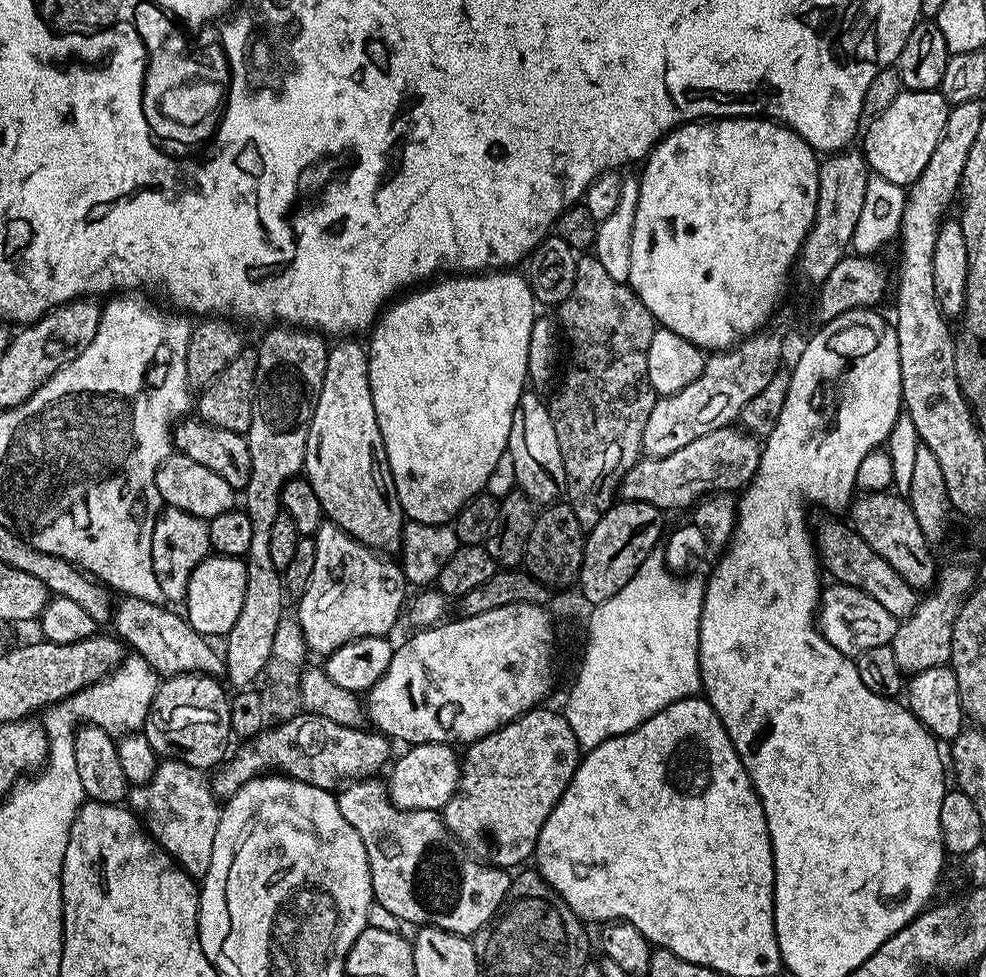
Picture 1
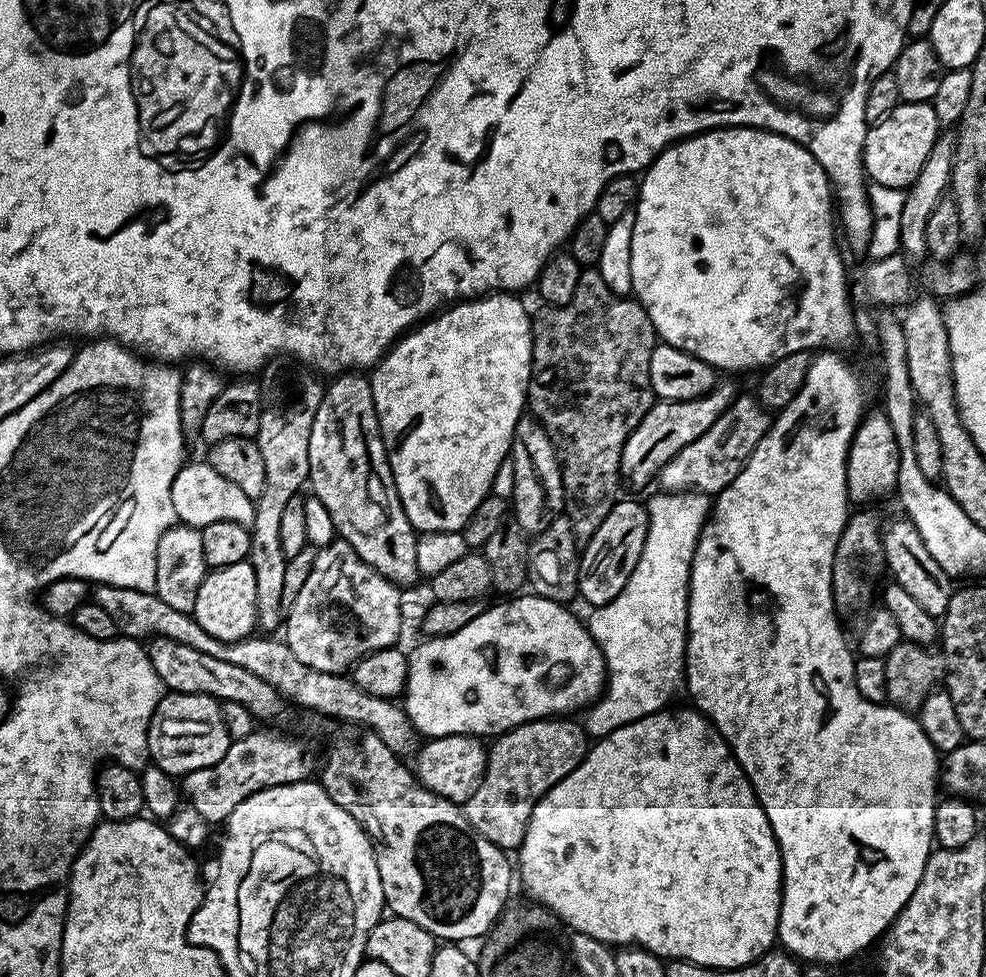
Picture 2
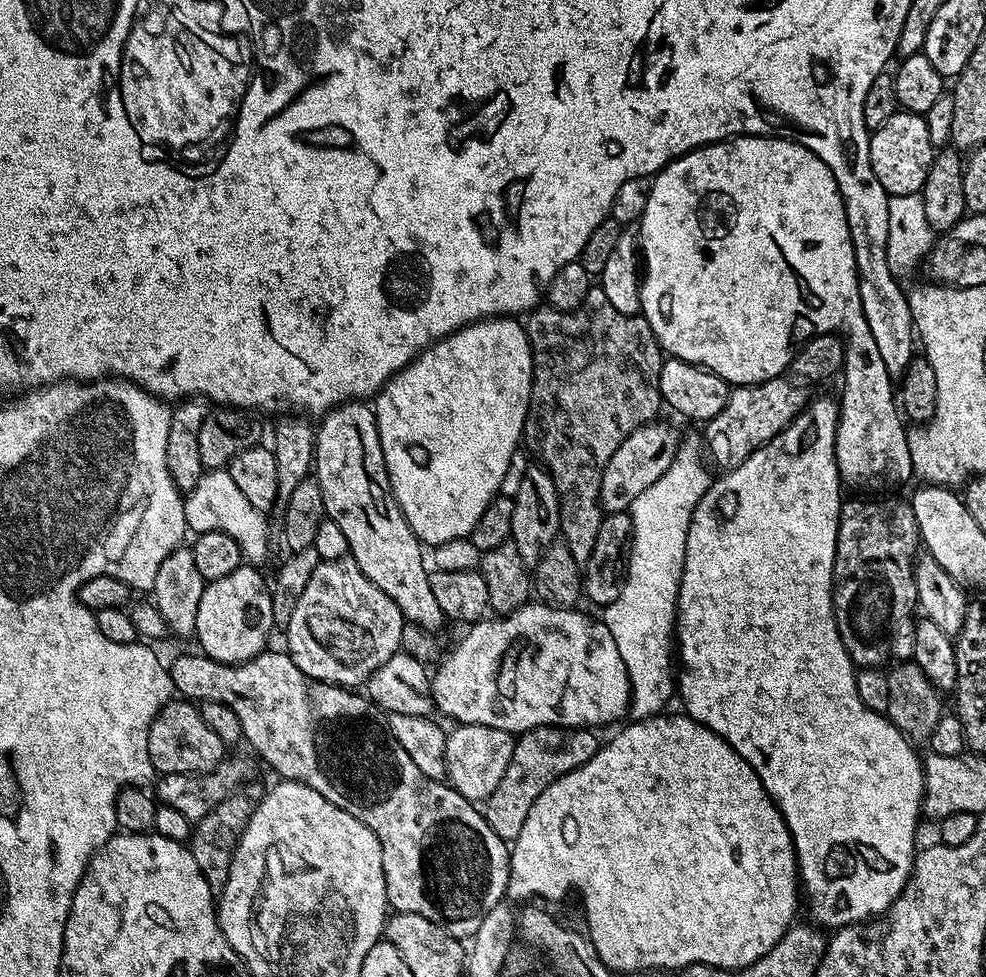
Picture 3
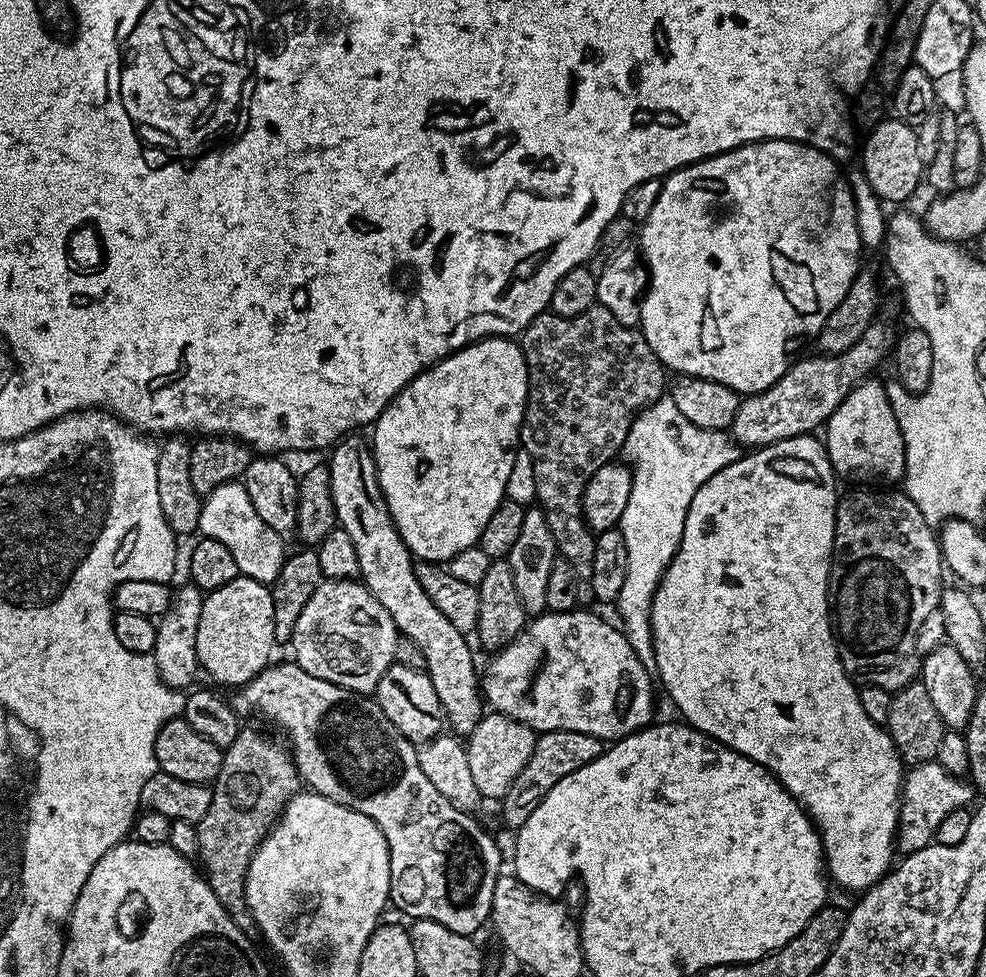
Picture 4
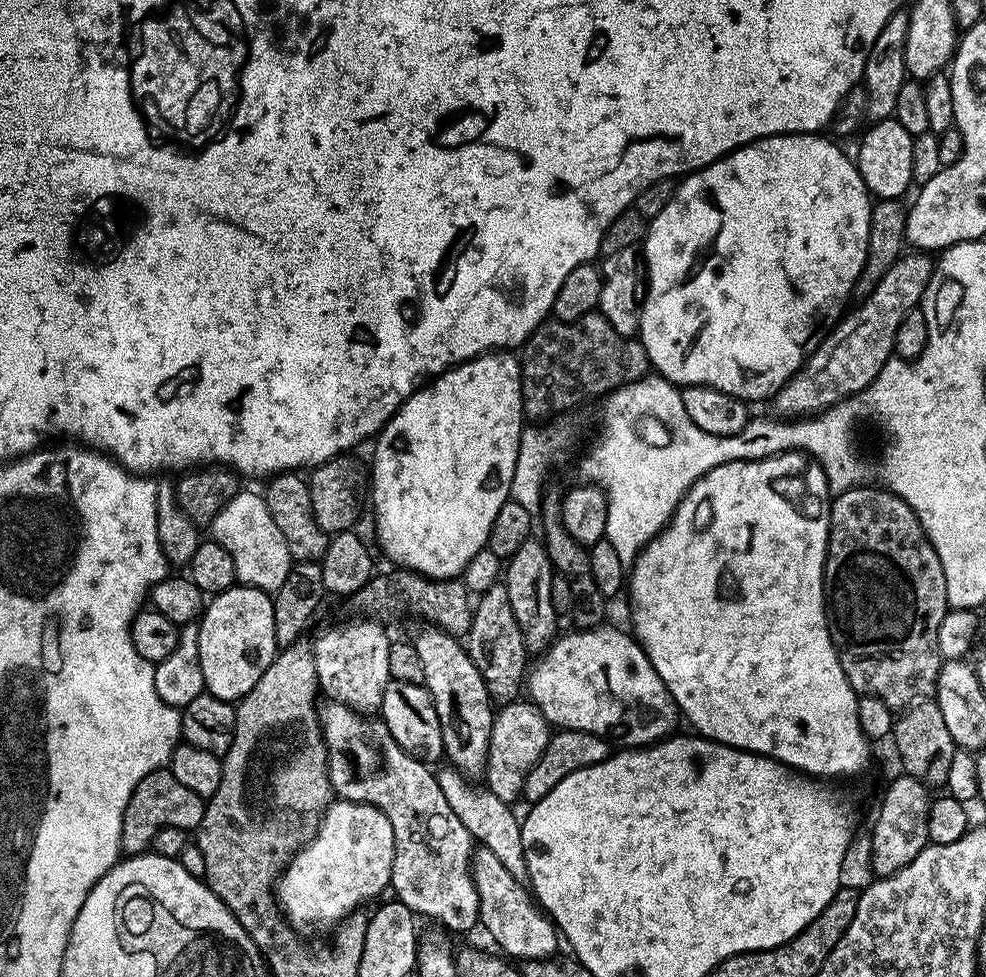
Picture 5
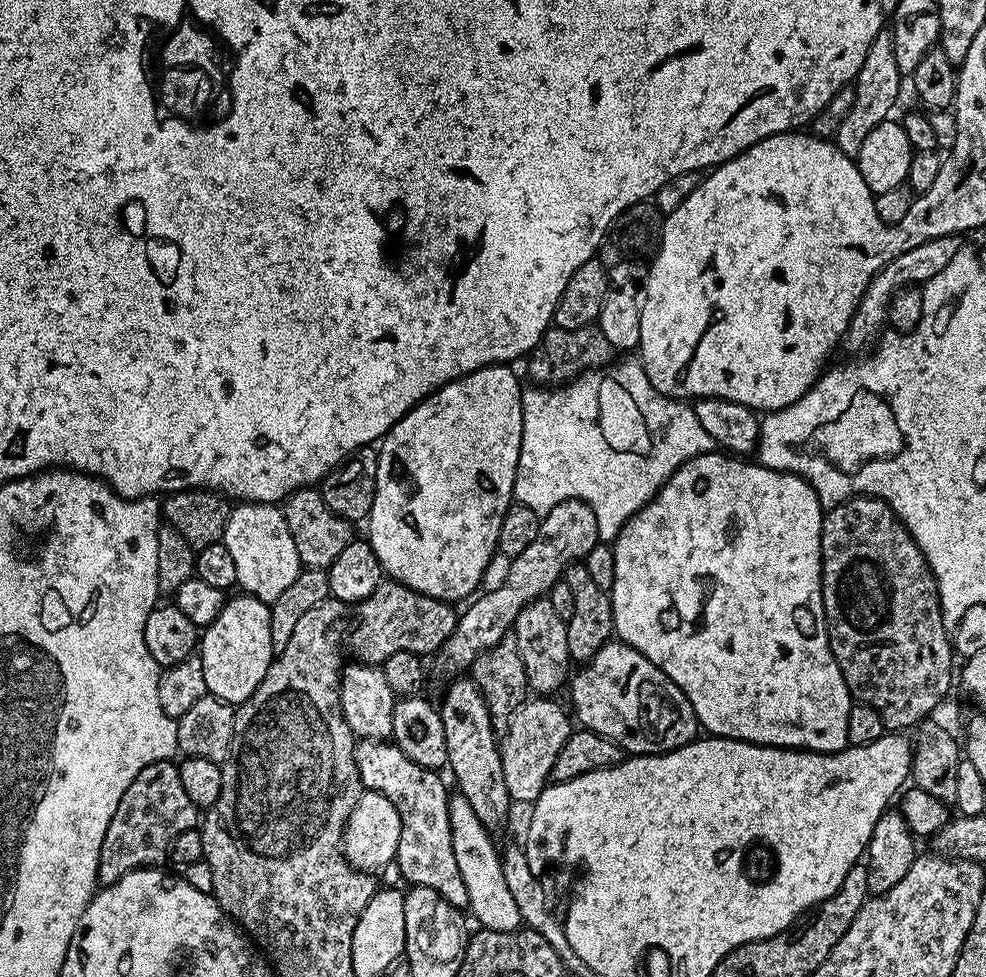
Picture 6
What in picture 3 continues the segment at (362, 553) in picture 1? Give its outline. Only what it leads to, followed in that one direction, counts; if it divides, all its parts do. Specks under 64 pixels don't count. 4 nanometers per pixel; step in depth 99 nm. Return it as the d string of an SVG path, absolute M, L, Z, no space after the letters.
M350 558L343 560L326 560L320 563L310 574L310 582L306 582L306 590L302 590L302 598L298 598L298 606L294 606L294 615L290 618L286 635L288 646L286 652L292 657L299 670L312 680L320 680L324 684L338 684L349 690L363 685L395 652L400 651L400 639L405 626L403 614L394 606L394 602Z

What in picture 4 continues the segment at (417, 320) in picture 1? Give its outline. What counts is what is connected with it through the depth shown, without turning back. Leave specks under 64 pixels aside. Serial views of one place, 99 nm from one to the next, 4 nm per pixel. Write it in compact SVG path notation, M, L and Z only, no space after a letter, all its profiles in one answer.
M489 336L486 340L475 340L472 344L467 344L465 348L459 348L457 352L450 353L446 358L433 364L432 367L419 372L388 403L386 410L382 410L382 414L376 419L376 423L371 429L372 436L370 435L370 447L372 456L376 460L378 482L386 506L390 510L390 518L394 522L398 534L404 539L404 545L417 561L446 562L450 558L454 558L454 554L462 554L462 550L475 548L479 545L480 535L483 528L486 527L490 514L494 514L494 510L498 510L498 506L506 498L506 482L512 477L512 467L520 444L520 427L524 421L524 407L527 397L528 367L519 343L512 338Z

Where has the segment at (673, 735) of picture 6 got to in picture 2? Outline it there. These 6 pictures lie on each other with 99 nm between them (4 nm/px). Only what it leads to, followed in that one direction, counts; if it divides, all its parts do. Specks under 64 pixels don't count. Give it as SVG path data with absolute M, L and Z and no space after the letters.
M516 594L511 598L504 598L501 604L496 604L493 606L485 607L484 612L482 614L478 614L478 618L474 618L474 622L470 622L466 626L462 626L462 630L458 630L455 634L450 634L449 636L434 636L431 638L421 639L421 644L417 646L416 649L411 649L410 655L408 657L408 677L406 678L406 682L404 683L404 691L402 693L402 707L406 715L410 718L410 722L415 726L417 733L421 737L424 738L435 738L437 736L475 736L477 738L485 738L484 736L488 736L487 738L495 738L501 736L504 732L510 731L512 728L517 728L518 726L522 726L526 722L530 722L531 720L547 720L549 718L560 718L565 714L576 714L572 712L579 713L581 710L587 709L589 706L596 703L597 700L600 699L601 696L604 695L604 689L608 682L608 667L606 666L606 662L604 661L604 655L602 654L602 650L598 646L598 642L594 637L588 633L588 625L585 623L583 619L579 620L578 617L575 616L574 613L571 612L571 607L559 604L558 602L554 602L550 598L542 598L541 596L535 594L527 594L528 596L524 596L525 594Z

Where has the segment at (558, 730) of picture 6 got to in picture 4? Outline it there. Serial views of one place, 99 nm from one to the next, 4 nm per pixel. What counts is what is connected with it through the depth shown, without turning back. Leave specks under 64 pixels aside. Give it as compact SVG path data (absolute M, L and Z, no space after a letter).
M489 711L481 715L478 726L466 737L468 749L468 762L470 775L474 777L474 786L478 786L481 797L485 801L499 801L510 790L514 778L522 774L526 762L534 754L537 733L522 721L509 716L503 716L500 712Z

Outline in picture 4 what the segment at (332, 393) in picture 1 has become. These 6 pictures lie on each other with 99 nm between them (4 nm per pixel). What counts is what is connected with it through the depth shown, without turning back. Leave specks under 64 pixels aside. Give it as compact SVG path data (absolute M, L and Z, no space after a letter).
M349 434L331 449L332 461L326 467L330 474L330 486L334 498L334 510L338 527L350 534L354 551L358 554L359 579L364 587L382 602L386 614L394 622L399 635L410 638L426 657L426 671L440 704L444 707L447 727L457 737L466 738L478 726L482 715L482 684L478 679L478 664L472 661L469 637L454 627L454 622L430 602L430 594L422 590L422 582L416 577L414 557L404 545L390 518L390 510L378 482L376 460L367 439L360 434Z

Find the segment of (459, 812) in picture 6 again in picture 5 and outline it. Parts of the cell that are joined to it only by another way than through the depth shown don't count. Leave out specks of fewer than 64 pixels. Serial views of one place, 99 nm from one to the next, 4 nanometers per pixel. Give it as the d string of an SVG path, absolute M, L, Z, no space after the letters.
M477 847L472 854L472 877L478 890L479 923L484 924L488 936L501 948L505 957L517 961L547 960L555 957L558 929L551 919L538 907L529 889L502 862L498 862L498 854Z

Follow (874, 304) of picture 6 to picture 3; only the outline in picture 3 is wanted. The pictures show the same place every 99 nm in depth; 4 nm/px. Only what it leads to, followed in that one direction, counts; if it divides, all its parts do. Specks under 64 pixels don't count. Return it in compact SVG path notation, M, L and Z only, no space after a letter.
M792 378L763 380L761 384L742 384L733 387L728 394L726 406L714 419L703 425L702 448L707 459L720 467L720 470L736 468L754 450L770 442L779 432L791 424L792 419L804 411L810 395L803 383Z

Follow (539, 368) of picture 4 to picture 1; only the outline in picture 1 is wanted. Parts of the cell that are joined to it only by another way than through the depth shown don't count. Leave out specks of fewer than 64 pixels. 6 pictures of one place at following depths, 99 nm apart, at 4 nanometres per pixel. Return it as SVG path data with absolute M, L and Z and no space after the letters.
M584 254L579 257L578 278L574 278L574 290L570 294L570 298L566 298L566 302L558 305L558 312L560 312L558 328L563 339L565 336L569 346L572 347L572 361L569 362L568 369L564 372L564 385L553 394L552 400L550 396L547 405L550 410L550 418L554 422L554 430L558 430L562 462L566 466L566 503L574 510L574 515L578 517L580 525L585 530L590 530L594 526L598 526L598 522L602 522L604 515L611 510L625 474L635 466L636 461L642 456L642 432L646 430L650 410L654 410L658 399L656 391L650 386L650 378L646 370L646 350L650 350L650 338L654 338L658 325L650 314L650 310L646 310L646 306L637 298L631 287L622 282L614 282L614 278L610 278L608 271L603 268L602 262L598 262L598 258L594 254Z

